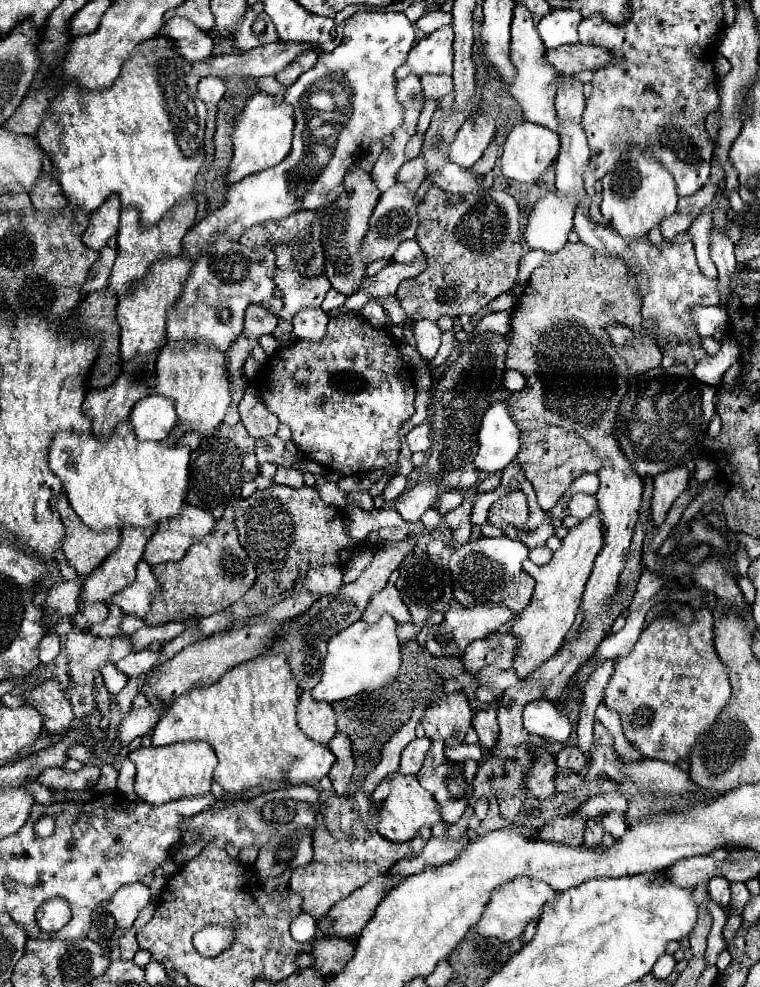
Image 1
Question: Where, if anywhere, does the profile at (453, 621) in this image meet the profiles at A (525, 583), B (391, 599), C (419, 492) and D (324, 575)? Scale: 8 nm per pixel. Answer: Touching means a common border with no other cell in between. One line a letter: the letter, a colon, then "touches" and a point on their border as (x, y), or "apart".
A: touches (509, 609)
B: apart
C: apart
D: apart

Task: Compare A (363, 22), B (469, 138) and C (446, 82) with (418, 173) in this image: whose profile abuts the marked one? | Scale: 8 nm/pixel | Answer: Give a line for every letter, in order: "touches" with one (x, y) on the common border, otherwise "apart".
A: touches (398, 170)
B: apart
C: apart

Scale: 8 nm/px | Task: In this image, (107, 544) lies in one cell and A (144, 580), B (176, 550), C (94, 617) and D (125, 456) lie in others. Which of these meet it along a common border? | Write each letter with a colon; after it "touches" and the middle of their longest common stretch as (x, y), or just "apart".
A: apart
B: apart
C: apart
D: touches (82, 520)

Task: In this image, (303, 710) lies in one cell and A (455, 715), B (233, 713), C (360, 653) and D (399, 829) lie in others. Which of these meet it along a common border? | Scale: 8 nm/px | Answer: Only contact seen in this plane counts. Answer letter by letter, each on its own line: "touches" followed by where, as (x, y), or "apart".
A: apart
B: touches (302, 729)
C: touches (317, 699)
D: apart

